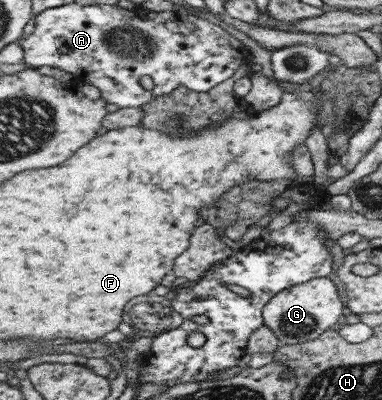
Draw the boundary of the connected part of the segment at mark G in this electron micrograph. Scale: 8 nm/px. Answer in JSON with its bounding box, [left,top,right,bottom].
[264,277,343,345]

